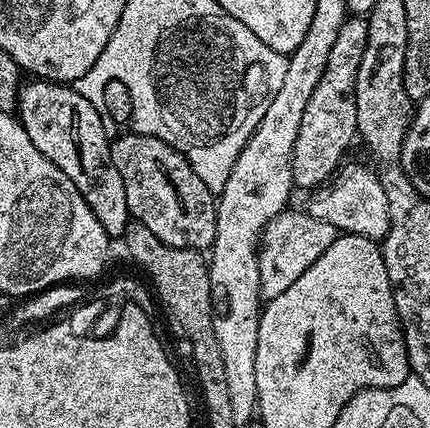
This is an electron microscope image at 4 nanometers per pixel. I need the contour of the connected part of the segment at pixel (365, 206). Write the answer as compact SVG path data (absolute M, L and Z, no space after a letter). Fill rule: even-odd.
M347 167L328 185L318 187L315 193L310 194L313 196L307 204L309 215L319 217L319 221L327 221L327 225L335 225L339 233L384 240L389 228L389 214L387 193L383 193L380 174L376 170L368 171L365 167Z

